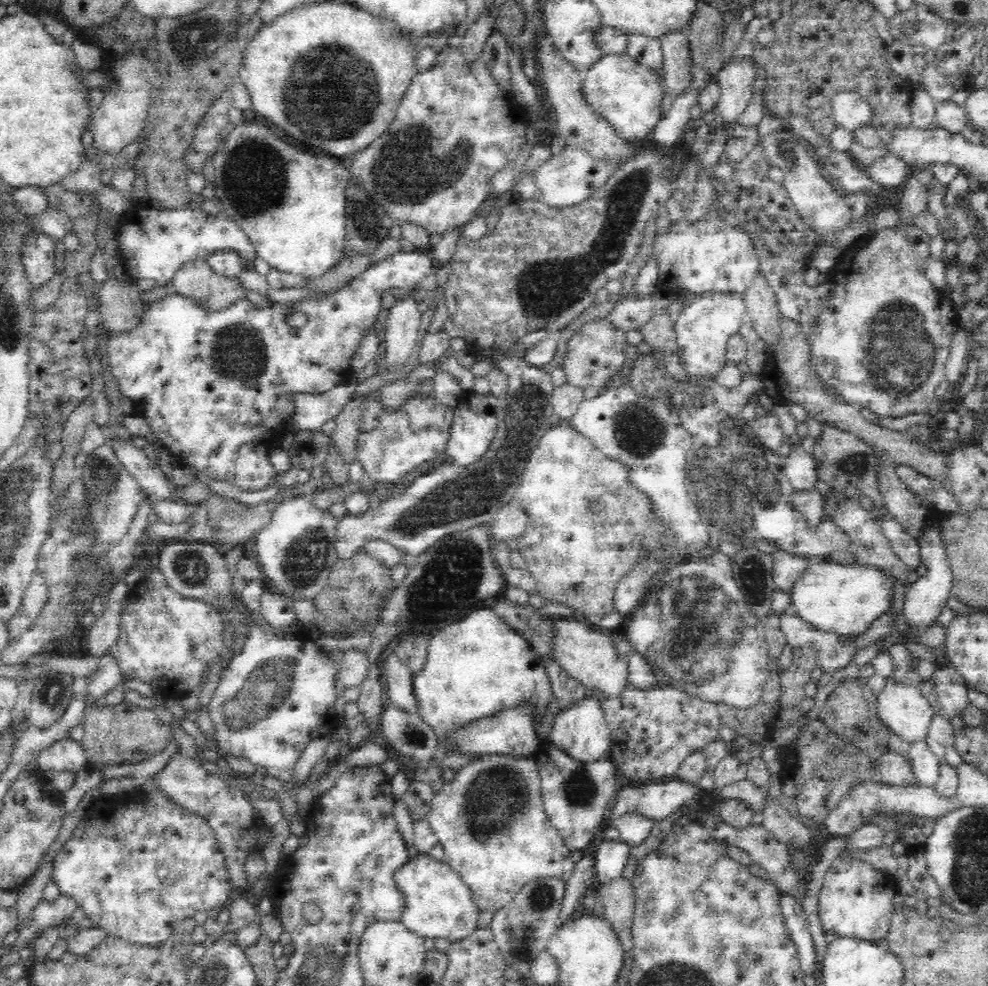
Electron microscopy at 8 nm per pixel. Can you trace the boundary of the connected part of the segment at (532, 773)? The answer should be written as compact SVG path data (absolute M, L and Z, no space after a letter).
M494 753L464 766L449 783L443 783L438 794L434 793L430 798L426 822L444 849L444 862L458 873L470 891L474 907L480 912L494 912L504 906L523 884L534 880L536 875L564 882L571 877L575 863L556 829L548 823L542 801L533 760L517 760Z

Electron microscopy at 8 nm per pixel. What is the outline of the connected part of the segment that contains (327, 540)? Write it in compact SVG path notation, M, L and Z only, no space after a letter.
M294 494L291 498L284 501L274 508L271 513L269 524L262 528L262 532L258 534L258 551L259 566L264 571L265 577L268 578L283 594L286 594L292 600L314 600L315 596L322 590L328 572L332 563L338 558L336 544L338 542L338 530L340 530L341 522L330 512L330 504L328 507L320 507L316 494Z

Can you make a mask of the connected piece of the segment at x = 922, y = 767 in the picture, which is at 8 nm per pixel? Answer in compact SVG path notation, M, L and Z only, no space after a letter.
M925 740L904 741L903 746L908 752L908 760L917 783L930 787L936 779L936 768L940 764L937 757L928 748Z

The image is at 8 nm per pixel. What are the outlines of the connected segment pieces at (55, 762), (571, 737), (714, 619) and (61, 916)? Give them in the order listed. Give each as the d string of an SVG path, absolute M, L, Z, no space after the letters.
M69 734L54 744L41 748L36 759L41 768L54 770L54 772L76 773L80 767L86 770L96 767L90 765L84 745L74 740Z
M585 695L568 706L561 706L560 712L555 716L548 740L582 761L595 760L607 754L610 748L610 731L601 695Z
M715 552L705 559L685 560L684 563L678 564L673 569L665 573L659 580L659 584L655 586L646 596L643 602L632 612L633 618L628 624L626 638L631 643L633 649L641 652L646 660L649 660L655 680L666 684L674 685L674 688L685 689L686 692L692 693L694 696L715 702L731 704L734 707L746 708L756 704L762 696L764 685L766 684L767 674L769 673L768 660L768 644L766 643L763 624L749 612L746 612L739 588L733 576L733 557Z
M60 893L52 901L41 899L34 906L33 915L30 919L34 920L38 930L41 931L65 921L78 908L79 902L76 898Z

